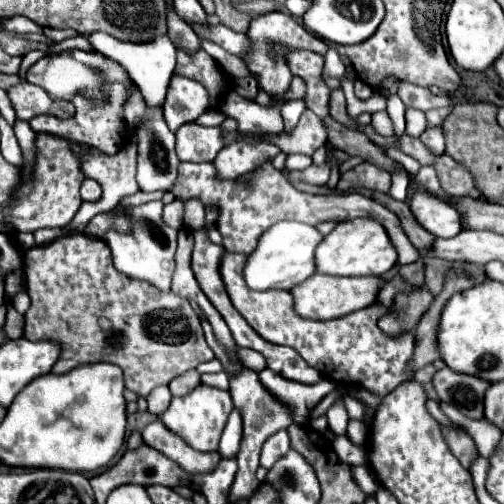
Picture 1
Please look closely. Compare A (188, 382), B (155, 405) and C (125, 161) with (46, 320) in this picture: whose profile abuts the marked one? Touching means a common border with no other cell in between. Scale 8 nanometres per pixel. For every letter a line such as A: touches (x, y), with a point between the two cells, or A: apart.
A: touches (182, 373)
B: touches (156, 387)
C: touches (73, 232)

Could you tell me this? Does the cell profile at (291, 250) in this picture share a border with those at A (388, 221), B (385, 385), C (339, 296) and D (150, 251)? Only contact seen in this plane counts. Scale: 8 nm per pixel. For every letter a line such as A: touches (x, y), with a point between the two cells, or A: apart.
A: touches (276, 223)
B: touches (255, 289)
C: touches (304, 280)
D: apart

